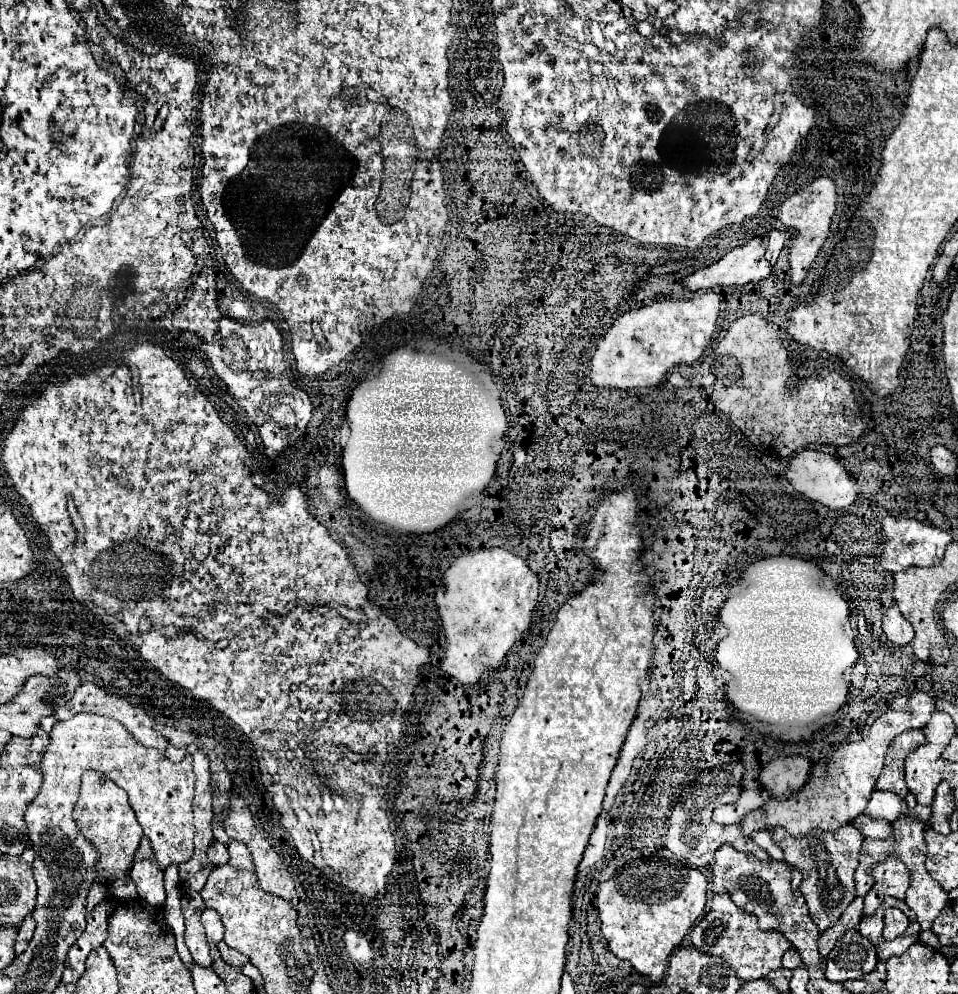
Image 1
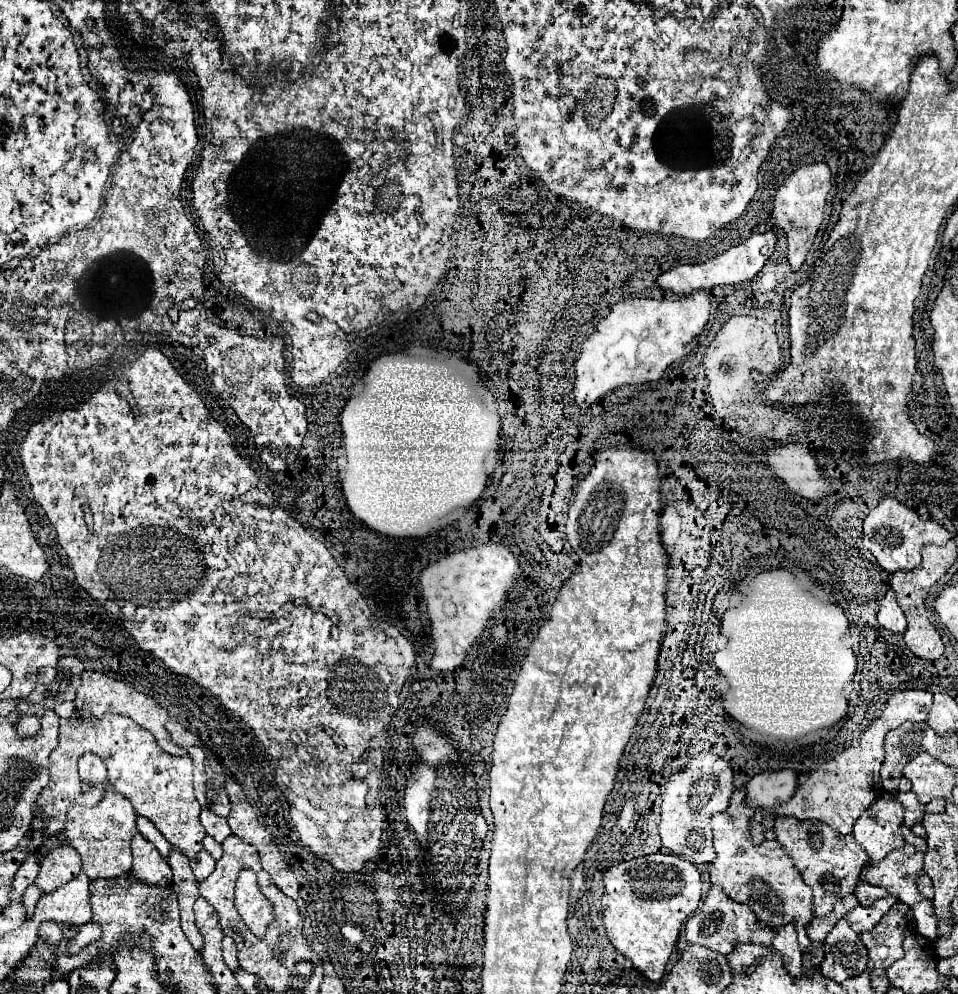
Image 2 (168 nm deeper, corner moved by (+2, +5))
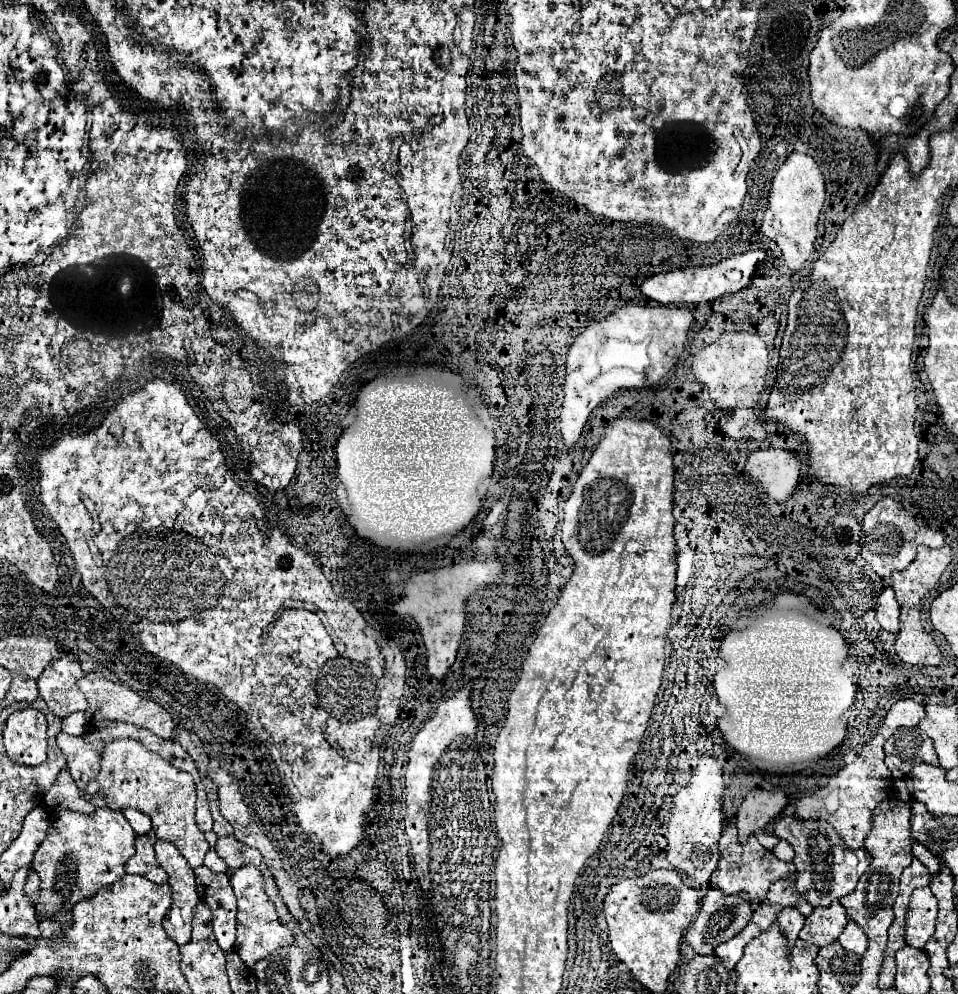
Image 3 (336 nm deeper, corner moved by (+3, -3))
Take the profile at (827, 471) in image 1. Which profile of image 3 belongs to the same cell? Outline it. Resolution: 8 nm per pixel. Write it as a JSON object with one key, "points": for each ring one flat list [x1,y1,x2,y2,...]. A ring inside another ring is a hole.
{"points":[[784,449,750,453,744,471,754,477,776,501,784,501,788,495,792,495,794,487,800,481,800,463,794,453]]}

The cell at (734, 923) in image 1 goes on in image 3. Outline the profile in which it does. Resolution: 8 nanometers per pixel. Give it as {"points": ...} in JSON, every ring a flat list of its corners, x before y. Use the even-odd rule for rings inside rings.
{"points":[[710,889,702,901,700,913,696,915,694,923,690,925,690,929,686,933,686,939,694,947,696,953,710,955,716,945,720,945,720,943,732,939,736,933,740,933,748,925,750,917,752,917,752,907,744,893,724,895,724,893,720,893,720,889]]}

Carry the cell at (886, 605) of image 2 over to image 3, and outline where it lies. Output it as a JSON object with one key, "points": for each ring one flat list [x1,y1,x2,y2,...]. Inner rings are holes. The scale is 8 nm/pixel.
{"points":[[890,585,884,587,880,597,876,597,876,617,880,617,880,625,884,629,892,629,892,633,898,633,898,603,894,599,894,591]]}

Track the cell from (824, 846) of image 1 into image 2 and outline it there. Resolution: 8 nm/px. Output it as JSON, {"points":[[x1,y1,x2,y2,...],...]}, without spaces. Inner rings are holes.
{"points":[[775,817,775,835,785,853,795,861,803,881,813,891,813,917,825,917,833,911,835,903,853,893,859,885,857,877,861,865,869,861,865,849,855,841,855,837,841,835,829,825,819,821,797,821,795,817]]}

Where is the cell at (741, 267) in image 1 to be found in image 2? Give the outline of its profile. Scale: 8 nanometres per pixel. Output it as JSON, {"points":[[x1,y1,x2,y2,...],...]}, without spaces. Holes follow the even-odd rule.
{"points":[[775,231,757,233,757,235,749,237,749,245,747,245,747,251,743,255,741,255,741,245,735,245,735,247,729,247,727,251,723,251,719,257,709,259,705,263,699,263,699,265,677,265,671,271,663,273,657,279,657,285,661,289,669,289,669,291,679,293,679,295,687,295,687,293,697,291,697,289,711,289,715,285,735,285,735,283,749,281,763,269,765,261,771,257,771,253,775,249,775,243,777,243,777,233]]}

